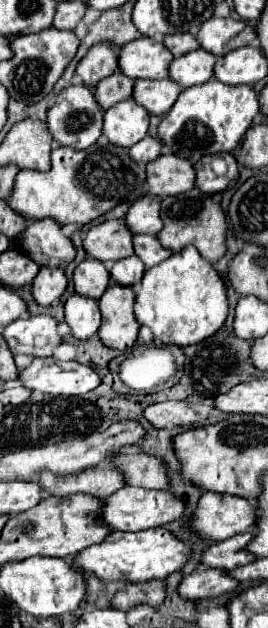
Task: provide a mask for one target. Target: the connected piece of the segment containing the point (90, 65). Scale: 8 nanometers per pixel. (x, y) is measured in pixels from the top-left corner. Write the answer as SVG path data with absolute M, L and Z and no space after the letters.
M107 42L93 46L87 56L77 64L75 76L89 88L97 86L103 78L111 76L117 70L117 54Z

